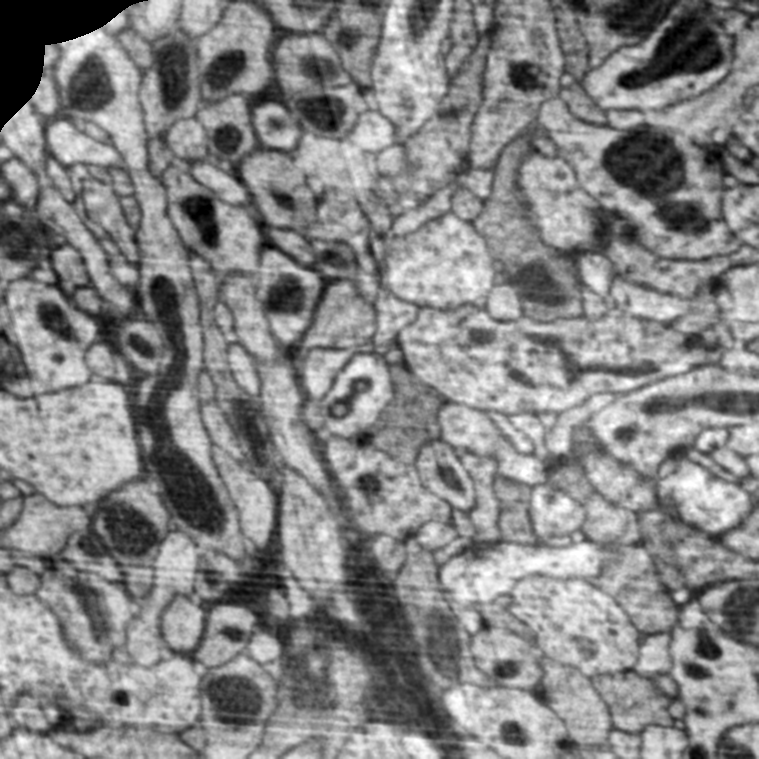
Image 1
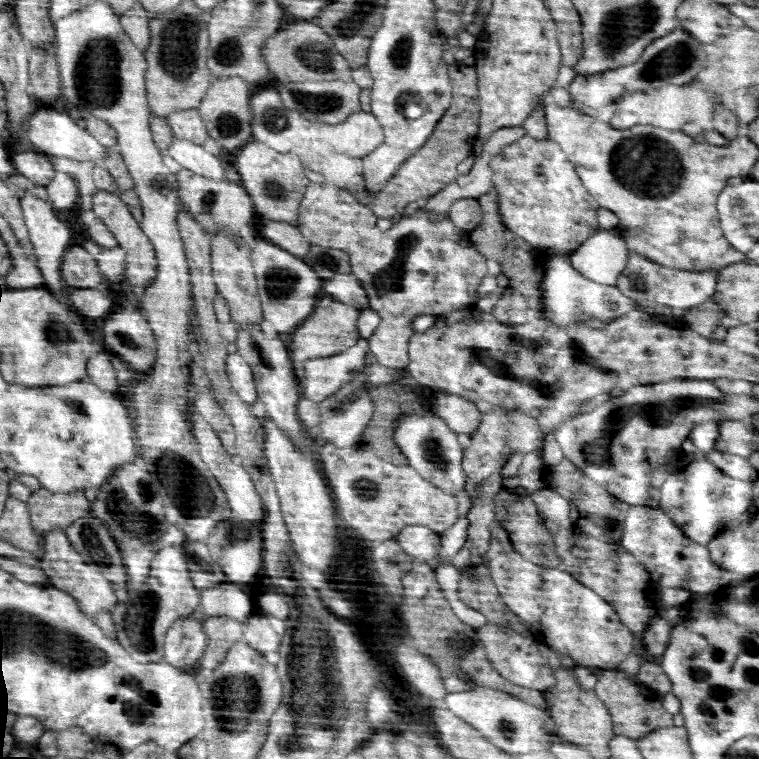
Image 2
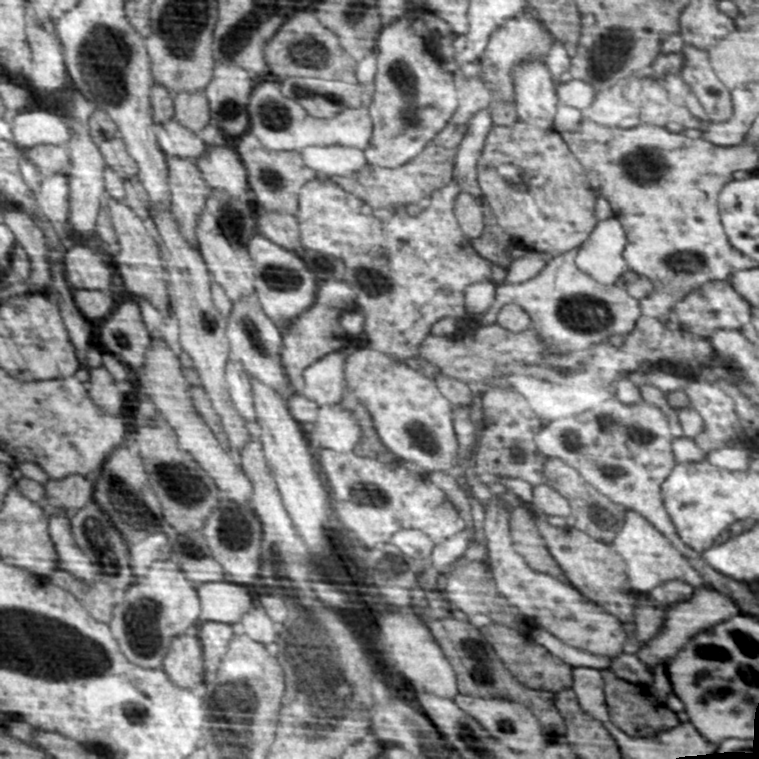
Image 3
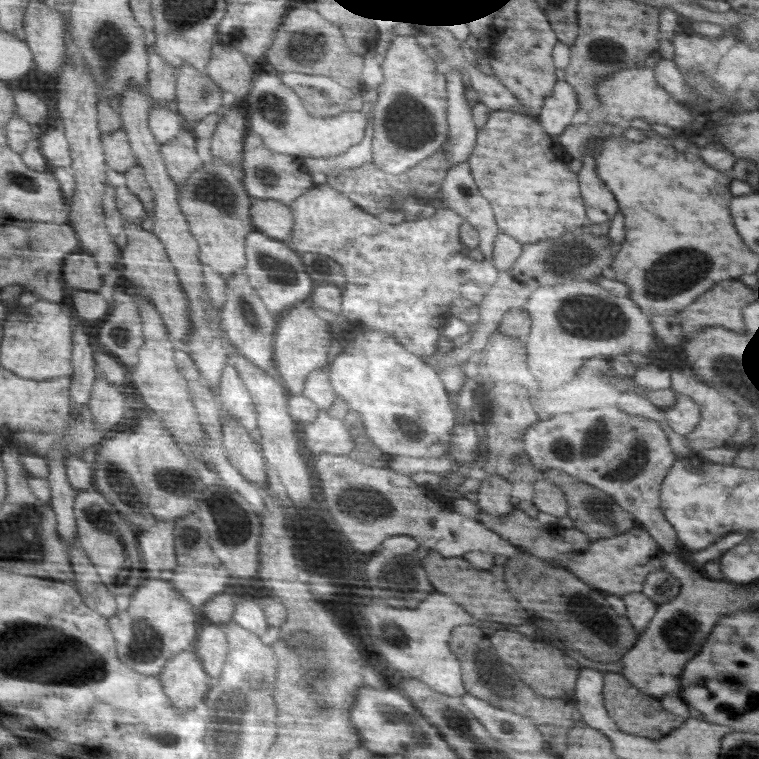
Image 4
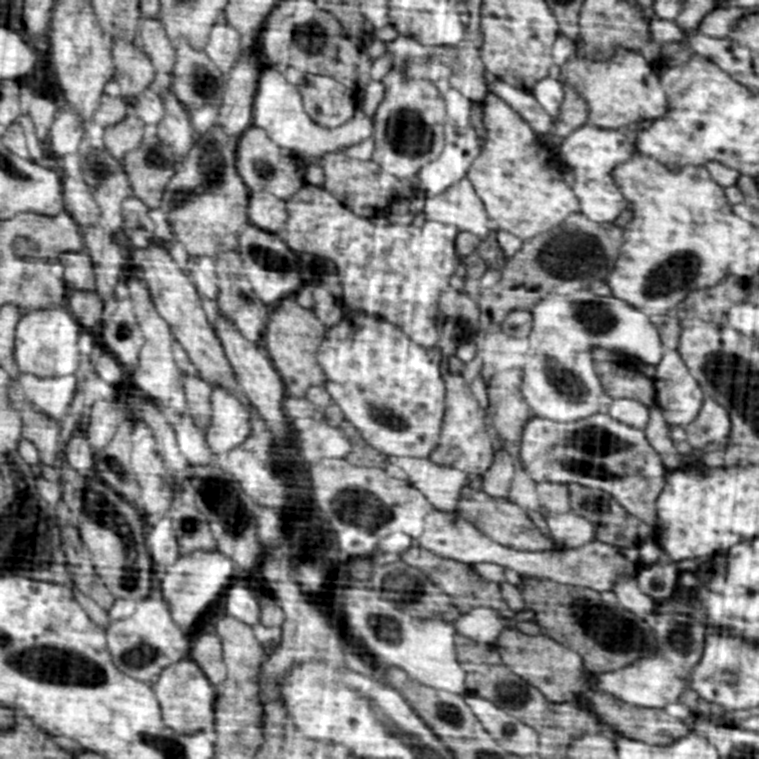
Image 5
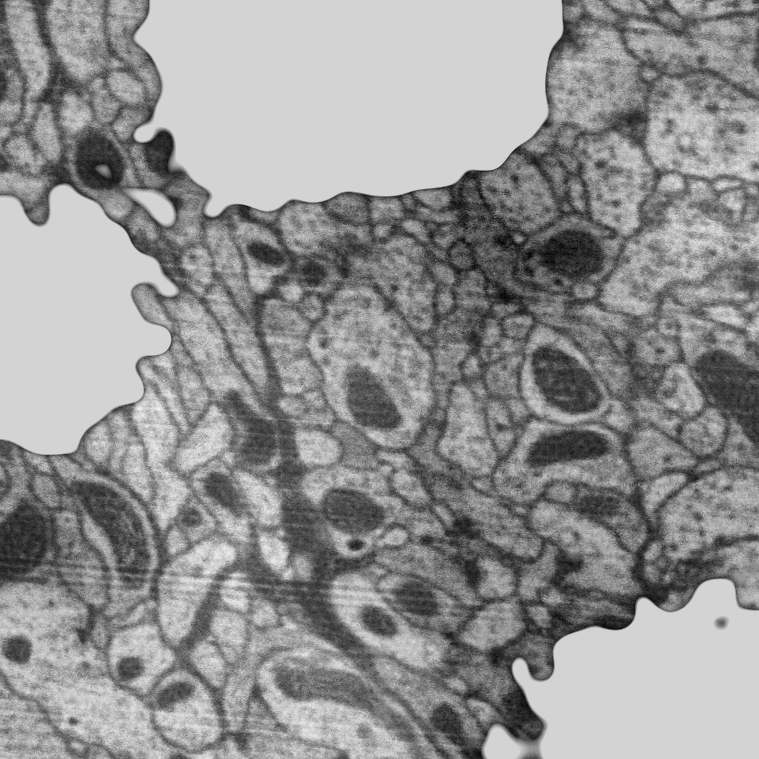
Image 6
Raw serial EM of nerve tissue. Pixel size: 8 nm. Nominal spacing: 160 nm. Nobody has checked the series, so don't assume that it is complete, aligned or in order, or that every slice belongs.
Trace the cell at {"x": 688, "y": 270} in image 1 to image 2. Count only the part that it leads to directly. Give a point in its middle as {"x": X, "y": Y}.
{"x": 677, "y": 291}

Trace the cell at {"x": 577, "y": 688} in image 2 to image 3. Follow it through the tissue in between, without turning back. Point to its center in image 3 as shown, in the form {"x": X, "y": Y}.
{"x": 591, "y": 742}

